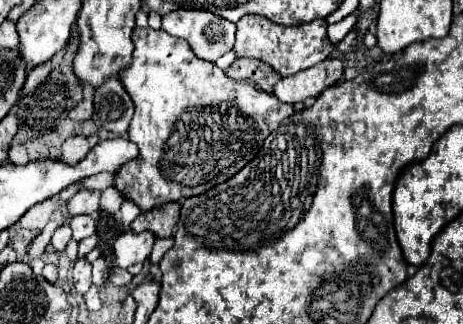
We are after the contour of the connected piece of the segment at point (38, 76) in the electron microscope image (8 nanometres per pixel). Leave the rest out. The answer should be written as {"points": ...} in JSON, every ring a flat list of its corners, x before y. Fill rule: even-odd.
{"points":[[45,61,45,65,41,63,41,65,37,65,35,69,31,69,29,71,29,75,27,75,27,81,25,81,25,87,23,87,23,95,25,93,29,93,29,91,33,91,39,83,43,83,45,79,47,79,47,75,51,73,51,61]]}

